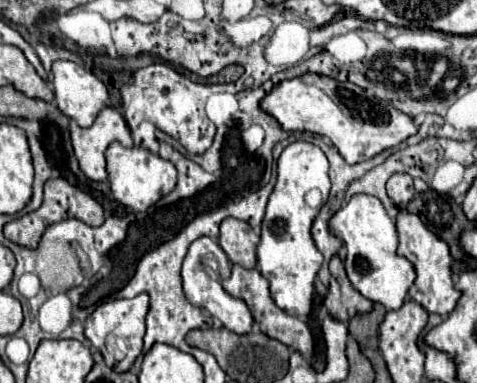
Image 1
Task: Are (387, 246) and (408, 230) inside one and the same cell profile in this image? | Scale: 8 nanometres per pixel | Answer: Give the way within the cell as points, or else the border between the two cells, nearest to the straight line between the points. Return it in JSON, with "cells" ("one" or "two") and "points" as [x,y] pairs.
{"cells":"two","points":[[394,217],[398,233],[397,253],[400,256],[406,257],[415,266],[417,274],[417,278],[408,292],[409,299]]}

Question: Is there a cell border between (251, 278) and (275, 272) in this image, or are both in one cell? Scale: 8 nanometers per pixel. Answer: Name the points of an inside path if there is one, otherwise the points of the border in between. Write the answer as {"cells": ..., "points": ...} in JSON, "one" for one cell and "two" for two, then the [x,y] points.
{"cells":"two","points":[[257,268],[261,275],[269,280],[271,297],[277,304],[277,307],[283,309],[285,313],[293,315],[293,317],[307,320]]}

